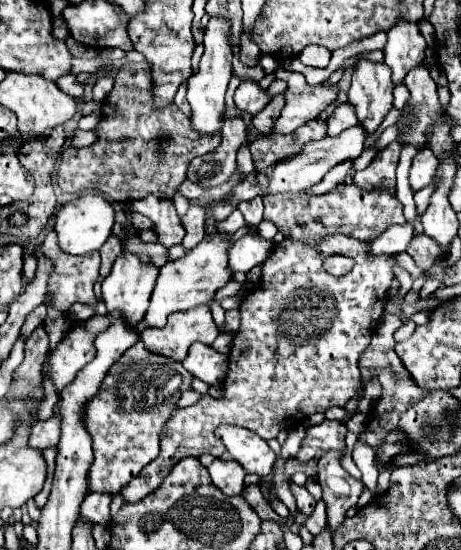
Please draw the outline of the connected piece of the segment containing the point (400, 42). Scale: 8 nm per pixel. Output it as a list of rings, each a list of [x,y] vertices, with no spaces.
[[[398,19],[388,31],[388,43],[384,47],[384,63],[392,69],[392,81],[400,83],[406,73],[424,61],[426,41],[416,21]]]

